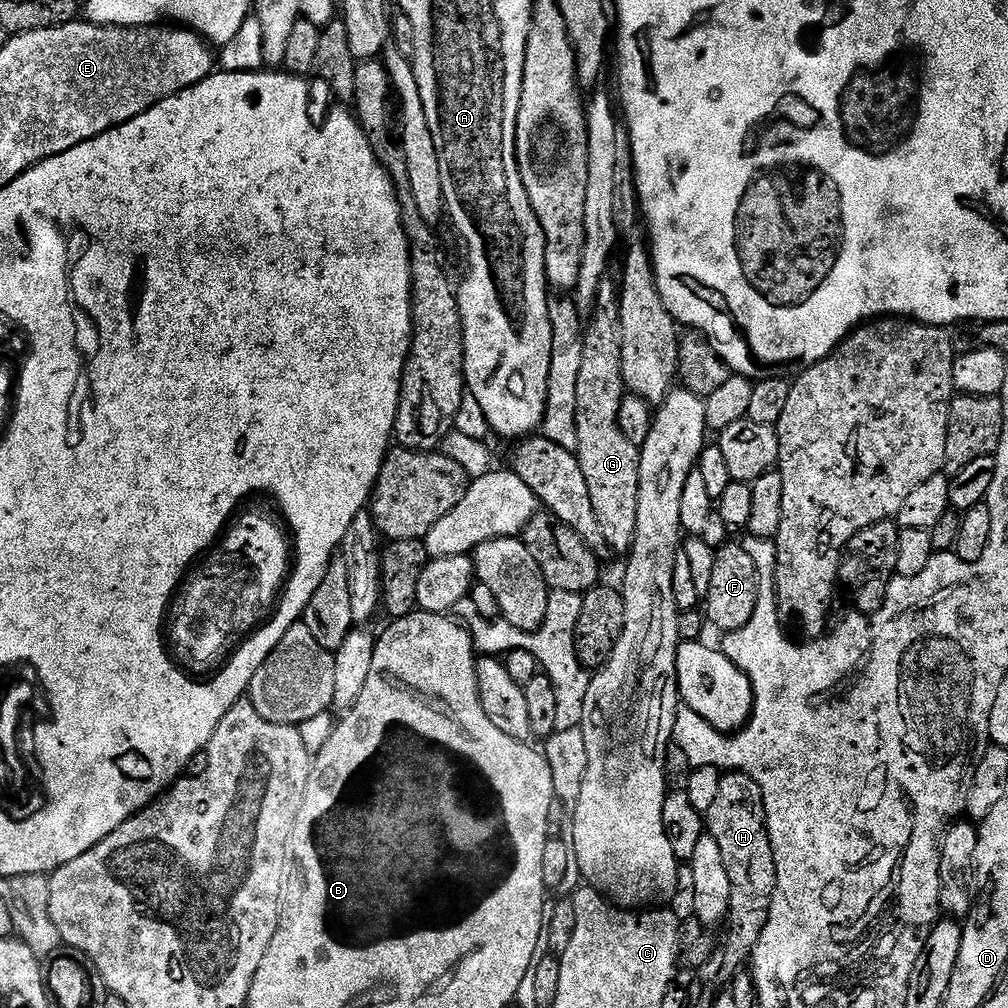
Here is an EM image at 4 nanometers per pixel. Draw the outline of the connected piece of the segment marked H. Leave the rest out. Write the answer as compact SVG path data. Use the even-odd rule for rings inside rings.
M729 771L721 775L718 798L706 813L706 828L718 842L726 874L730 874L730 906L726 921L728 941L725 944L723 941L719 960L721 959L721 974L725 978L731 978L743 969L740 968L743 964L745 967L751 961L768 921L768 911L776 889L776 863L768 837L768 821L764 819L764 799L758 782L754 782L754 778L744 772Z

